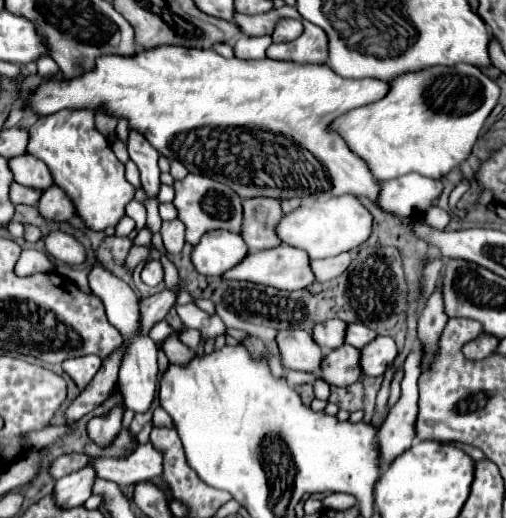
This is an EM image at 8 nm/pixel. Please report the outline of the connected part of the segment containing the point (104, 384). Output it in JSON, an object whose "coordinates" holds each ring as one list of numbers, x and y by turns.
{"coordinates":[[121,346,115,354,111,354,101,370,95,374,95,378,87,384,87,388,67,406,65,410,65,420,67,422,75,422,79,420,81,416,89,414,93,408,97,408,101,402,105,402,117,382,117,372,119,372,119,364,121,364,121,358,123,358,123,352,125,352,125,346]]}

